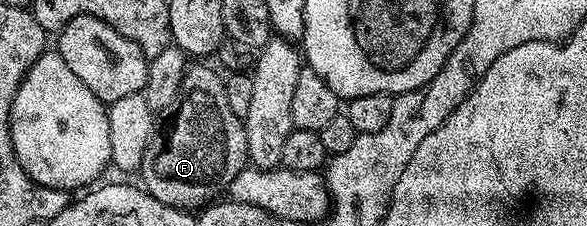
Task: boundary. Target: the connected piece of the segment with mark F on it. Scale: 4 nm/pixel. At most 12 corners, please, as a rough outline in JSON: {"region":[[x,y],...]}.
{"region":[[188,67],[139,172],[157,202],[202,209],[248,167],[224,77]]}

